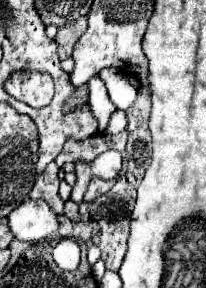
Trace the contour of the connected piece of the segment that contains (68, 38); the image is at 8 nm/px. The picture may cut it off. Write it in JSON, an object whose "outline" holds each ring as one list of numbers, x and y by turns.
{"outline":[[80,17,80,19,58,29,56,44,61,61,72,56,73,47,86,27,88,27,88,17]]}

